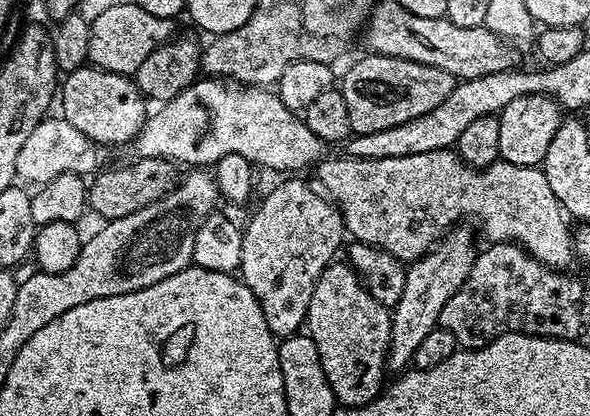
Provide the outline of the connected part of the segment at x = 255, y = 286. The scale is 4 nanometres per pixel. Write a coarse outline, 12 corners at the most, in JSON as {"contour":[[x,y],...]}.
{"contour":[[287,178],[243,228],[243,285],[277,338],[304,327],[343,215]]}

